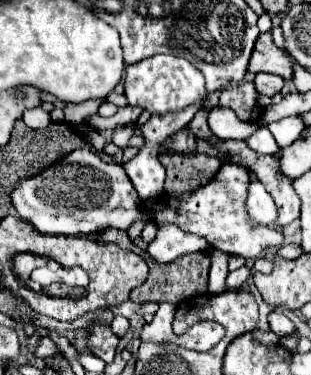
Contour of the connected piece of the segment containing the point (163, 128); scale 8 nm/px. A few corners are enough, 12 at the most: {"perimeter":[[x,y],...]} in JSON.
{"perimeter":[[204,102],[182,112],[150,116],[140,128],[144,140],[160,146],[192,120]]}

